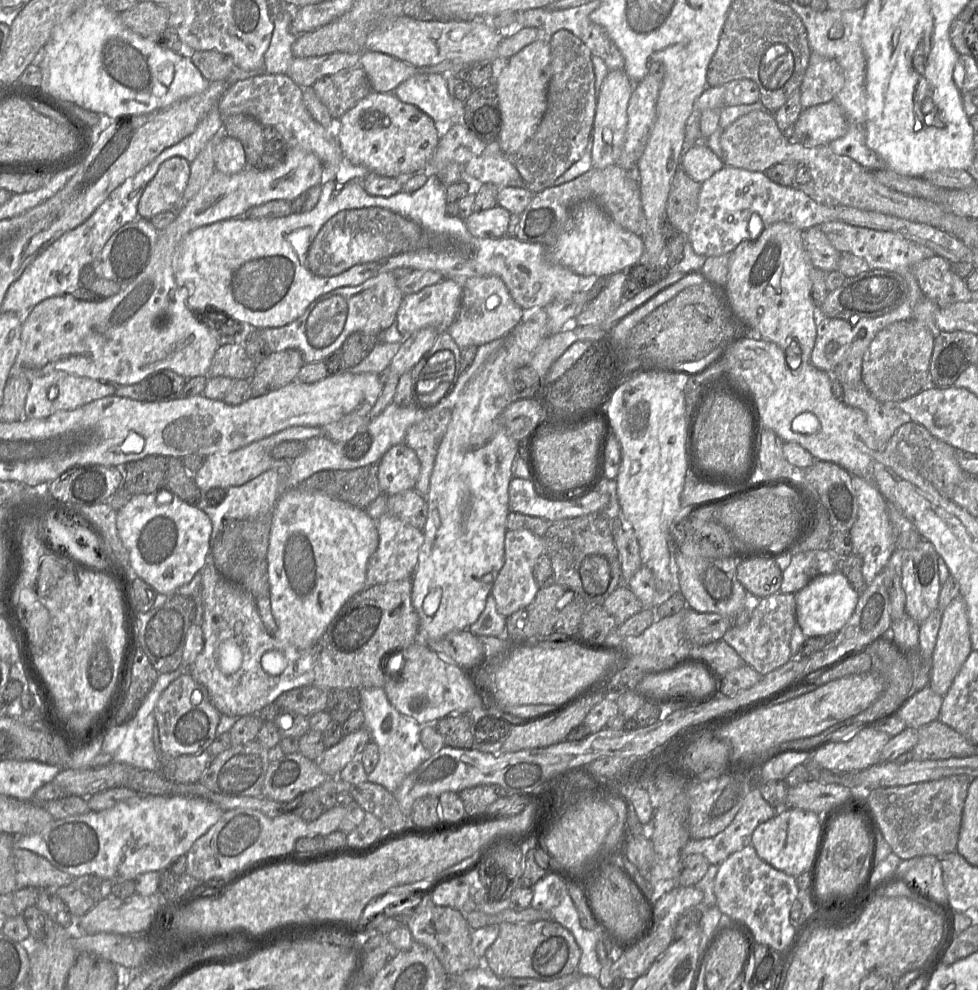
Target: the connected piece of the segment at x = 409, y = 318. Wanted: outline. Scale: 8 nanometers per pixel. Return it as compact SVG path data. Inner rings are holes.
M443 279L417 293L404 296L395 320L401 335L406 339L416 331L428 327L434 328L438 332L447 331L458 314L462 291L463 281Z

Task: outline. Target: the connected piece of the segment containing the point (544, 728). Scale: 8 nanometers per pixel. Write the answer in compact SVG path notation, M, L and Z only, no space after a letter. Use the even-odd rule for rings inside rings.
M604 693L595 694L556 716L534 722L513 723L501 752L542 748L565 740L574 727L584 723L591 708L604 698Z

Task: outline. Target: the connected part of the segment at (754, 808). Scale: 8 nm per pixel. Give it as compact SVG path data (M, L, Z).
M752 786L744 798L739 811L724 830L713 837L700 840L689 839L688 842L681 848L681 856L686 857L690 854L701 854L709 861L710 864L720 865L731 854L751 845L752 834L756 827L774 816L775 809L764 800L758 786Z

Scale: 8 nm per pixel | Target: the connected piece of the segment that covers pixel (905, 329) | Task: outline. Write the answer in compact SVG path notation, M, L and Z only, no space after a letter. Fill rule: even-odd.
M914 319L895 322L881 330L872 340L862 358L861 377L870 394L880 402L899 402L923 389L935 387L930 382L929 364L934 346L934 335Z

